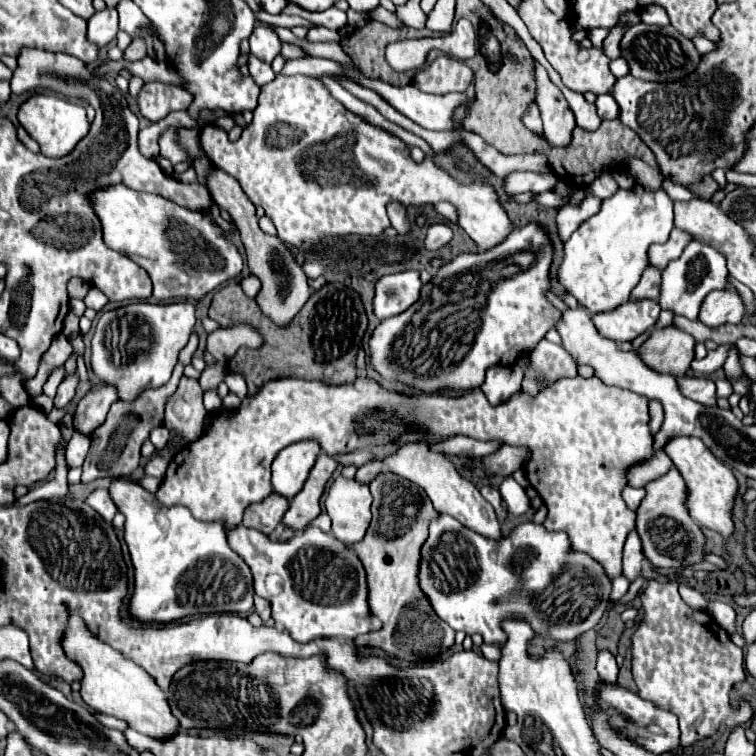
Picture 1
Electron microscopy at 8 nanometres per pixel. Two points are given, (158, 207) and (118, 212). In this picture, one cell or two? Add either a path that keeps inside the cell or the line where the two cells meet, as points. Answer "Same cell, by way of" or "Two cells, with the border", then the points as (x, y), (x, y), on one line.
Same cell, by way of (125, 219)

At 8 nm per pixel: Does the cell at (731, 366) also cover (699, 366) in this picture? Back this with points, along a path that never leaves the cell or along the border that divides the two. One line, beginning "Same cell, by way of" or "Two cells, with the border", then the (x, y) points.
Two cells, with the border (722, 369), (723, 364), (725, 363), (725, 360), (727, 359), (727, 356), (729, 355), (729, 352), (732, 350), (733, 346)

